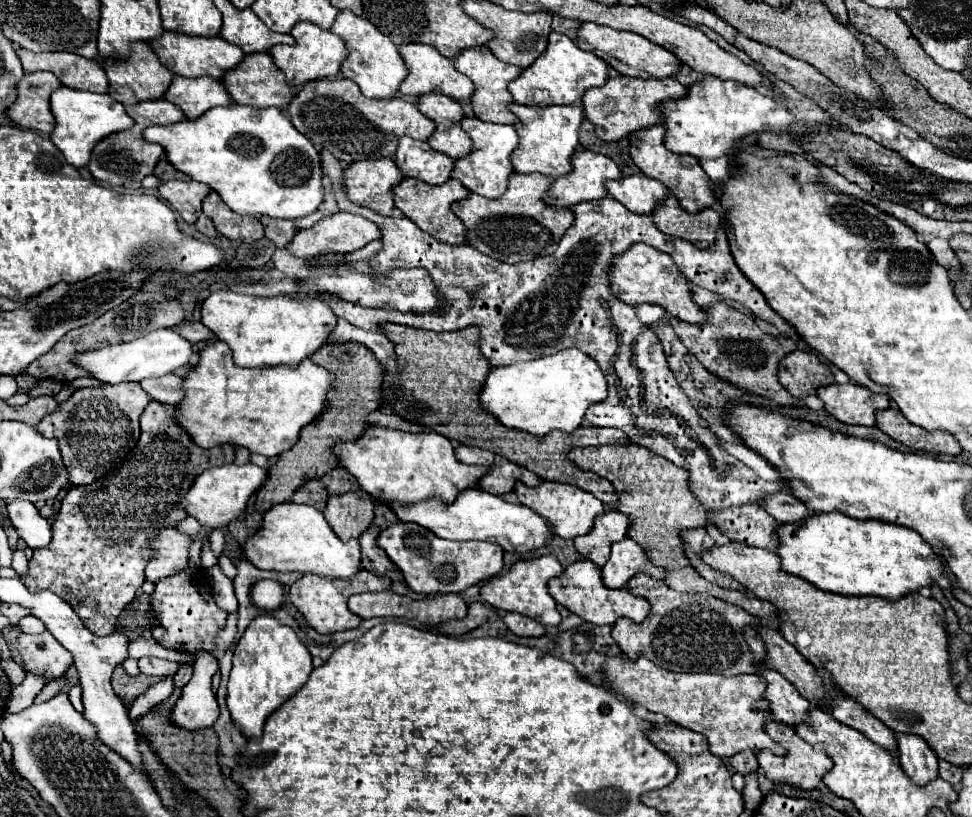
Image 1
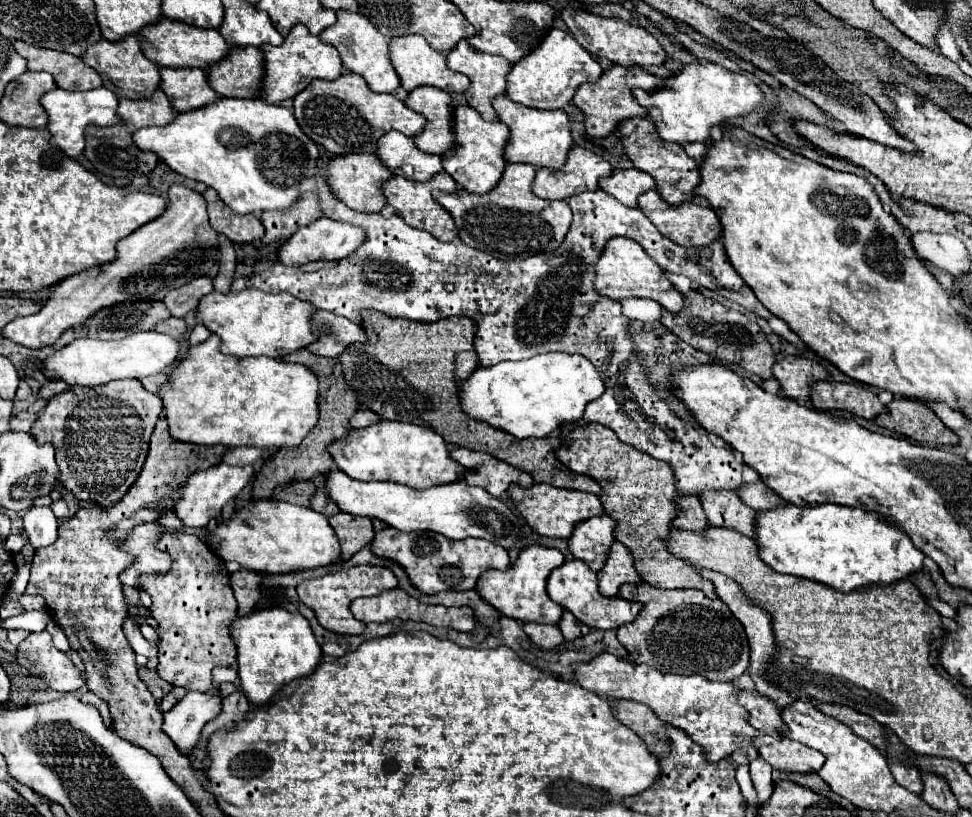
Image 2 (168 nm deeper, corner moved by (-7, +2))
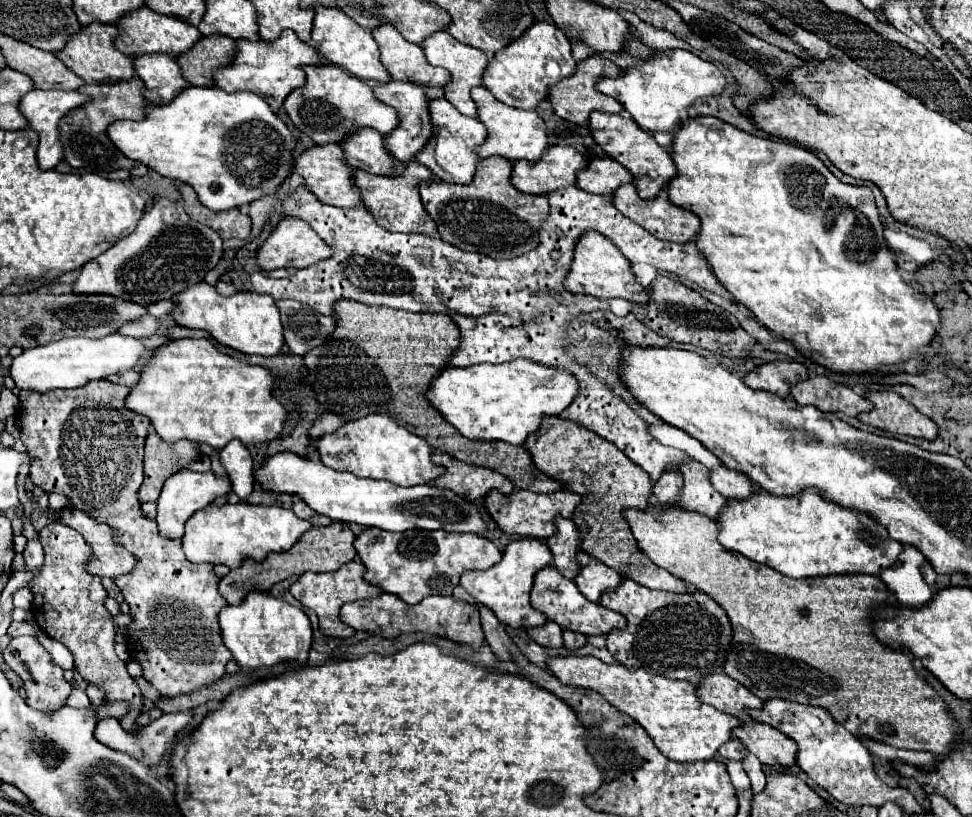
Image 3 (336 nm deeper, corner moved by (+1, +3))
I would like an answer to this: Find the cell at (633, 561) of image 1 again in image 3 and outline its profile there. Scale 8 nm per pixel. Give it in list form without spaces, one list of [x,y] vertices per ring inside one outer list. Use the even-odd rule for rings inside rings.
[[[589,558],[587,566],[583,566],[579,570],[579,576],[575,578],[577,588],[589,602],[599,602],[601,594],[607,588],[617,588],[619,582],[621,582],[621,576],[613,568],[605,566],[595,558]]]

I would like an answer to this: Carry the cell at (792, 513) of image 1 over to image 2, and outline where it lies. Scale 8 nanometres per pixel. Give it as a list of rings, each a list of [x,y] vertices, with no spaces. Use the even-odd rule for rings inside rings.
[[[763,481],[745,483],[737,495],[755,511],[769,511],[769,509],[783,505],[783,499],[773,489],[767,489],[767,485]]]

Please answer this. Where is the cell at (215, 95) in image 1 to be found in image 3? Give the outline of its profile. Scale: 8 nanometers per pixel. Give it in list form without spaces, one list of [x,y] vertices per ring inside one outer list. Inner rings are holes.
[[[141,54],[133,58],[135,74],[143,80],[143,96],[153,104],[167,104],[177,92],[187,88],[177,62],[167,54]]]

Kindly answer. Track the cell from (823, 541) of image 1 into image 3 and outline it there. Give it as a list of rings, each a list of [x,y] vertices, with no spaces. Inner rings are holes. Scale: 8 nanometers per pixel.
[[[753,488],[747,500],[727,500],[717,518],[719,524],[719,544],[723,548],[743,554],[745,558],[765,564],[781,574],[791,578],[811,578],[811,576],[829,576],[829,574],[879,574],[883,568],[889,568],[903,550],[903,544],[887,536],[875,518],[865,512],[855,512],[843,508],[835,502],[825,500],[817,488],[805,488],[797,496],[773,496],[761,488]]]

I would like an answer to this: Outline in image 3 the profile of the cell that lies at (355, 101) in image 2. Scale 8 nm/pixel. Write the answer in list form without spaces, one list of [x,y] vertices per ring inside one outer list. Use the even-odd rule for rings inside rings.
[[[325,64],[325,66],[305,66],[307,74],[305,86],[293,90],[283,104],[283,110],[291,118],[291,122],[305,132],[315,144],[327,142],[341,142],[349,132],[357,128],[375,128],[381,134],[391,132],[397,126],[397,112],[395,108],[379,102],[373,96],[373,90],[363,80],[351,76],[339,66]]]

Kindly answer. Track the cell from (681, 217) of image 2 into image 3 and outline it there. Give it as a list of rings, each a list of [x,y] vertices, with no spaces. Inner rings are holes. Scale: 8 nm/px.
[[[621,184],[615,192],[613,192],[613,198],[611,198],[613,206],[627,218],[631,218],[633,222],[637,222],[639,226],[643,226],[647,232],[651,232],[655,238],[659,240],[669,240],[669,242],[691,242],[693,236],[699,232],[699,218],[689,212],[689,210],[683,210],[675,204],[671,204],[665,196],[657,196],[657,198],[651,198],[651,200],[641,200],[635,192],[635,186],[633,184]]]

